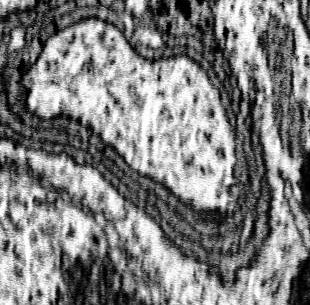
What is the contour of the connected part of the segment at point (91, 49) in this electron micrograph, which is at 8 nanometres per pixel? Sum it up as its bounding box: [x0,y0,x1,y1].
[22,18,236,214]

